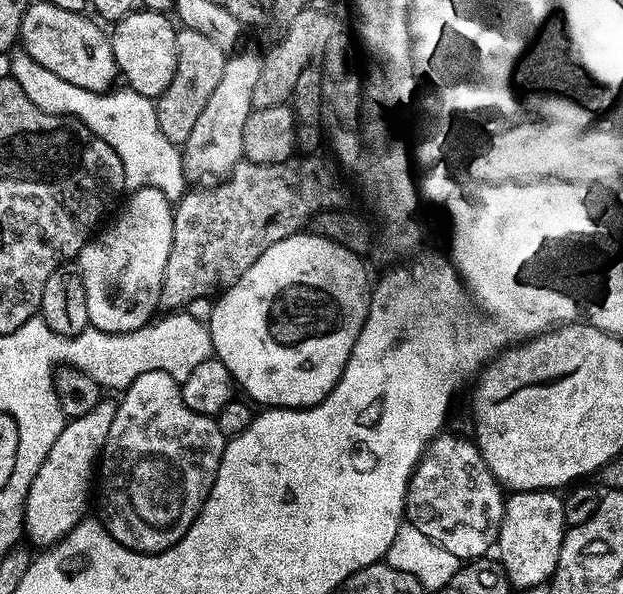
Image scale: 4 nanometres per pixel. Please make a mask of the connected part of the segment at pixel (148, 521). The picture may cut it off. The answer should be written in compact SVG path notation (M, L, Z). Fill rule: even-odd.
M145 372L145 376L137 376L137 380L133 380L133 384L129 384L127 389L122 391L120 398L123 399L118 399L115 415L113 416L113 425L109 427L109 436L105 440L101 461L97 466L97 498L99 494L99 502L103 505L101 518L108 532L122 546L128 546L131 550L142 550L145 554L158 554L160 550L170 550L173 544L177 544L177 540L181 540L185 536L185 532L201 512L201 508L213 488L213 480L217 476L217 468L221 464L225 439L218 421L212 415L198 414L187 407L183 399L180 383L176 382L173 376L169 376L165 372Z

